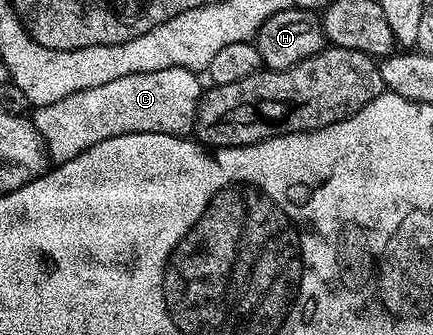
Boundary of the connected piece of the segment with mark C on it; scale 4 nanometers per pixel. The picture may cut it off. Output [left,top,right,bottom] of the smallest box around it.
[33,67,204,165]

